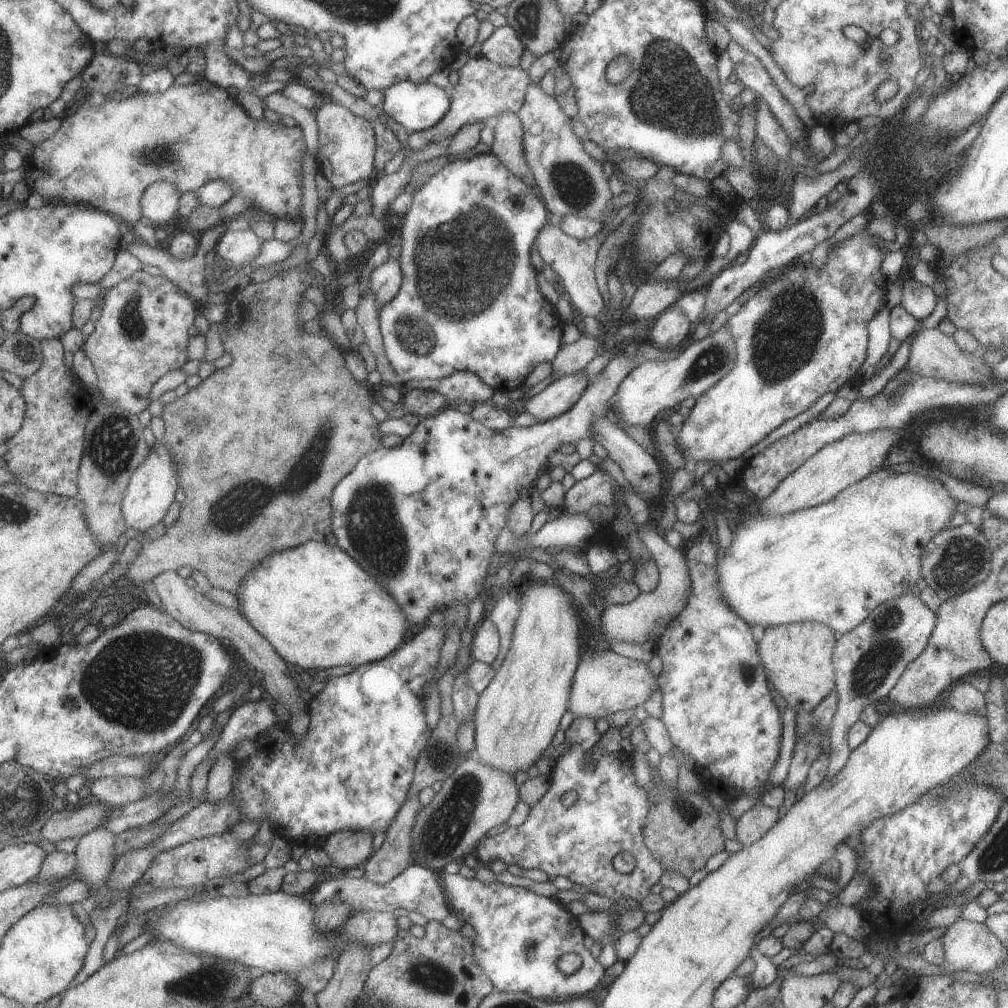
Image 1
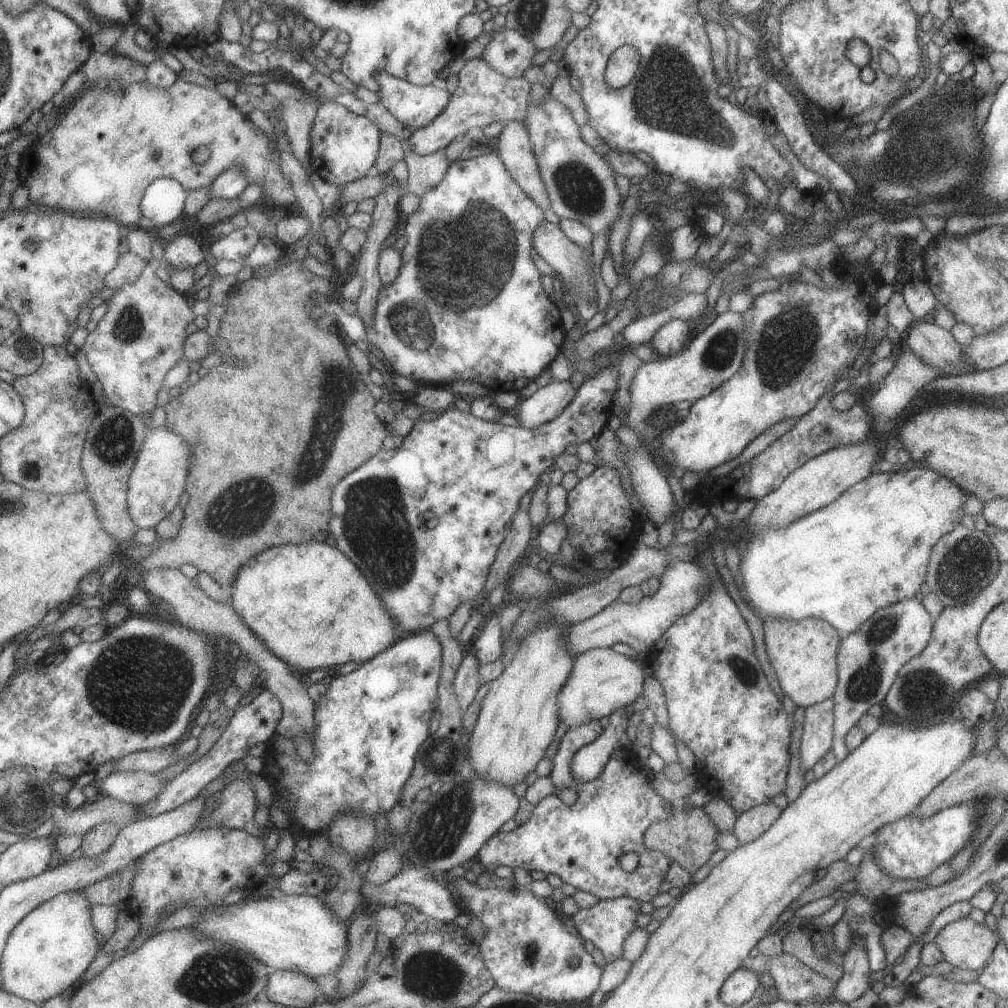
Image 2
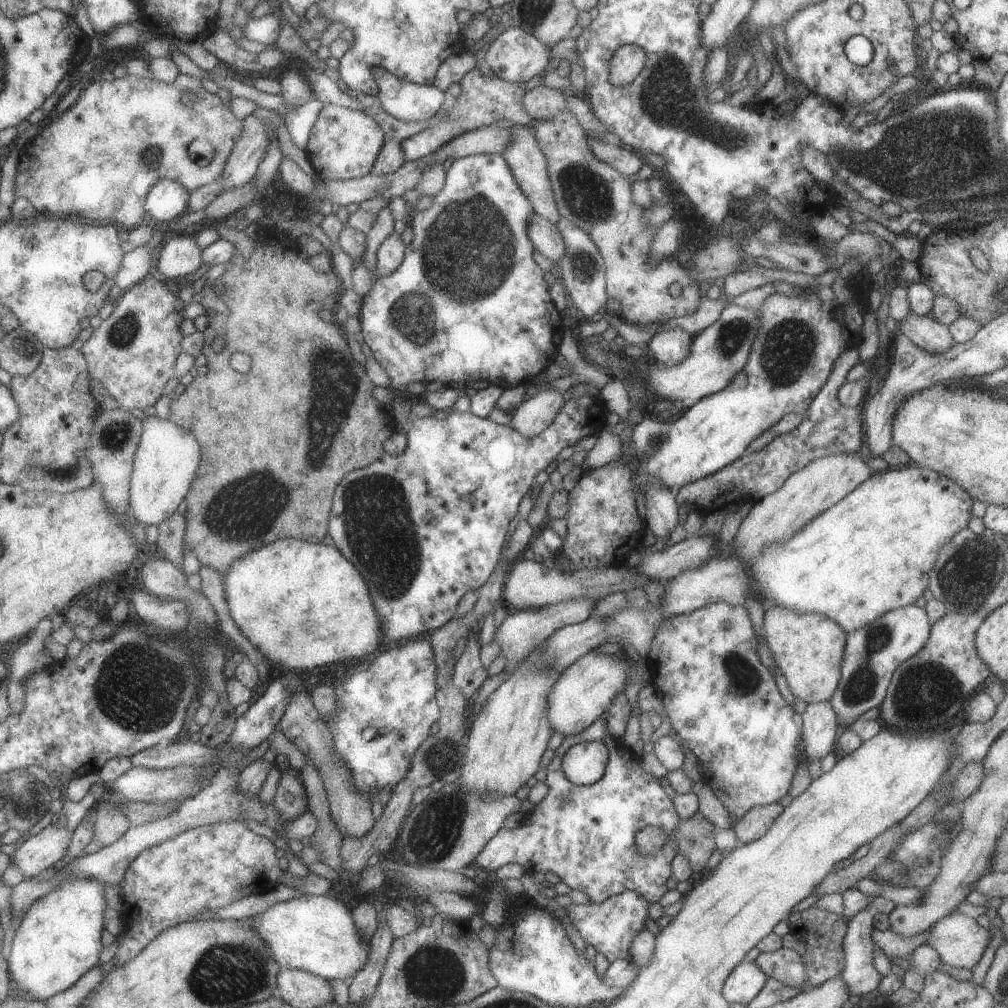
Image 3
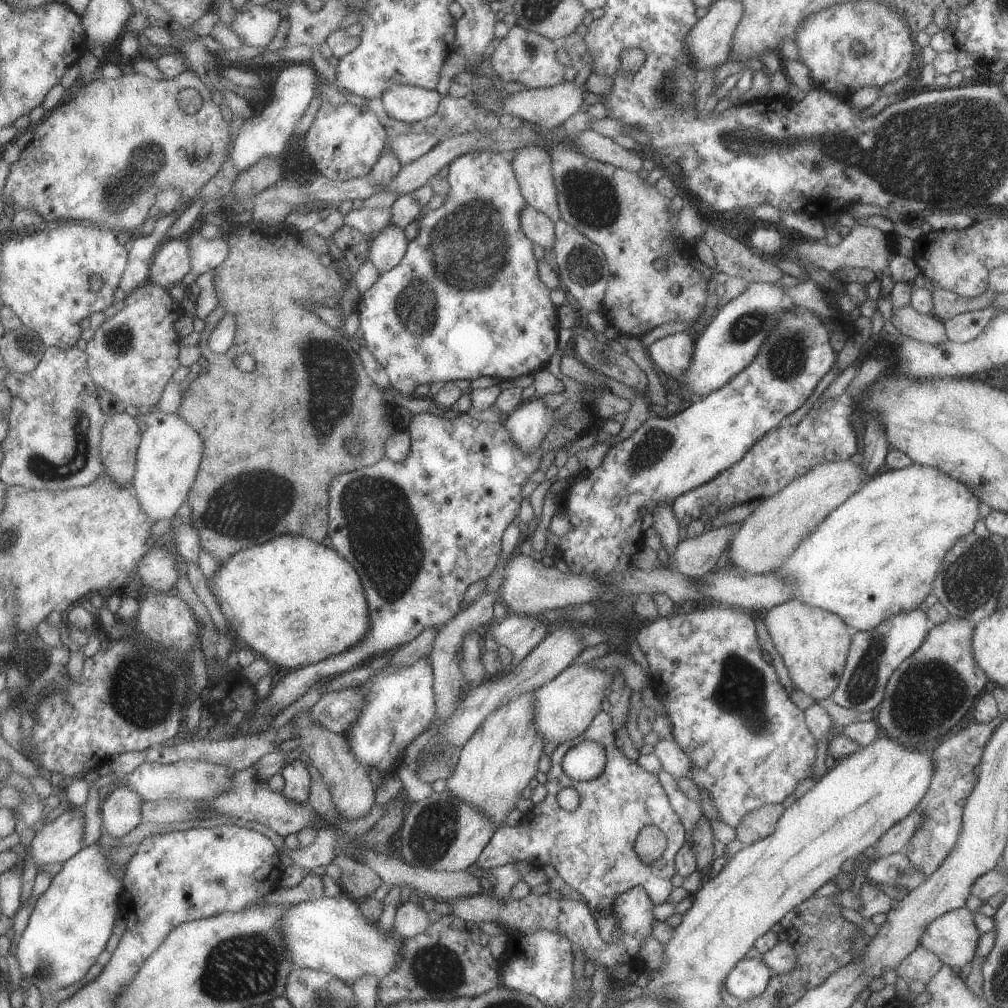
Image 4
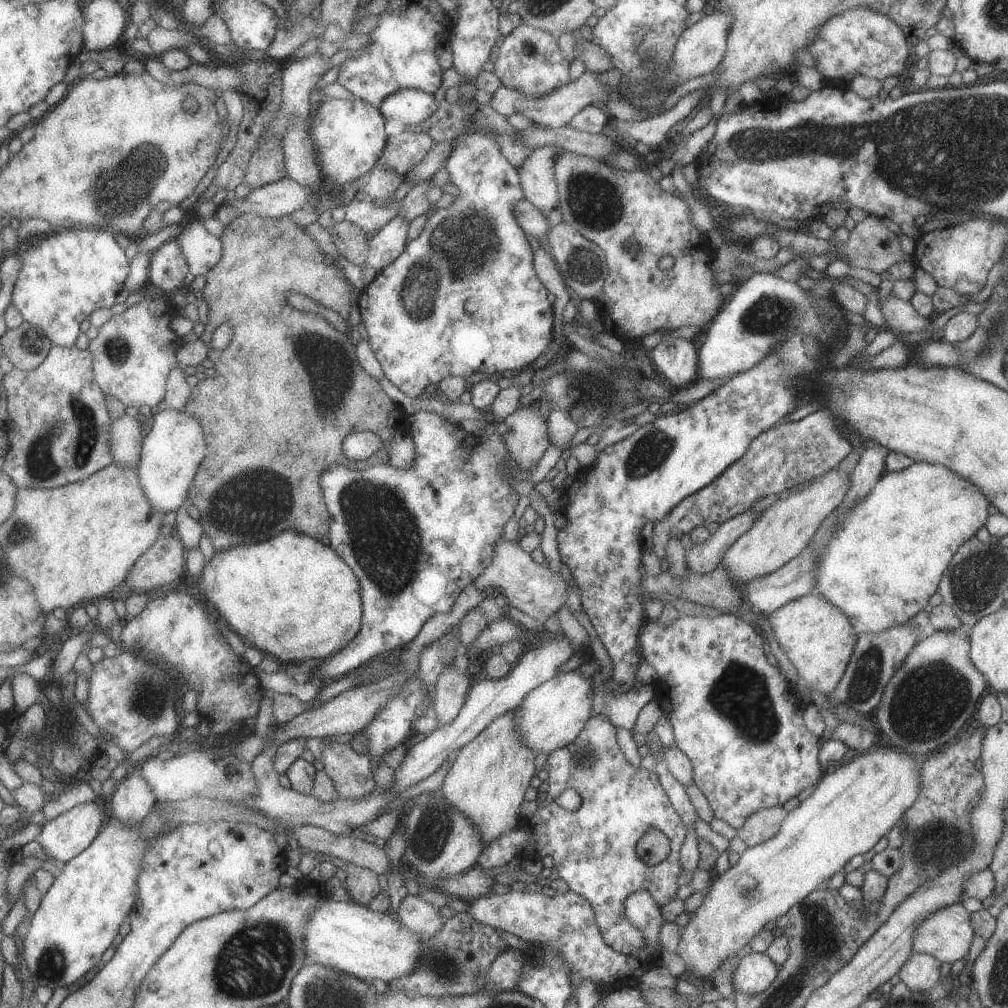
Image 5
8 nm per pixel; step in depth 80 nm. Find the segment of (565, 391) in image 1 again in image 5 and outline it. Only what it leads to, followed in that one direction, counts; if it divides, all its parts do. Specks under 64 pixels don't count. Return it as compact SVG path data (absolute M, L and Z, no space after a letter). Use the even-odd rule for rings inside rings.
M536 402L523 405L506 419L507 448L519 462L521 471L533 470L543 452L549 448L547 423L541 419Z

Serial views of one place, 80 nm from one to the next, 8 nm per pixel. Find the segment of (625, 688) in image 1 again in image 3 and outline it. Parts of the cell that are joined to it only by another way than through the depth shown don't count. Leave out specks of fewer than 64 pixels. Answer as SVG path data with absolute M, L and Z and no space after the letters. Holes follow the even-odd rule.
M589 651L575 659L575 662L560 672L560 677L546 694L546 715L551 730L563 736L571 736L587 728L609 708L614 696L622 691L629 671L635 672L634 666L614 654L602 656Z

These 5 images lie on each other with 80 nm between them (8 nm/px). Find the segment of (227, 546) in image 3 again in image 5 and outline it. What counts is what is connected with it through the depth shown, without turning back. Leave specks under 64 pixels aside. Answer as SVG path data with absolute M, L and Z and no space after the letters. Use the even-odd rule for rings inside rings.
M243 213L237 216L230 222L220 236L220 240L224 245L224 256L218 264L210 270L206 275L208 277L207 287L202 291L204 293L206 302L209 307L209 323L205 326L204 332L200 338L205 342L213 339L215 330L229 322L235 330L235 338L233 342L227 346L227 350L215 350L211 348L209 352L209 359L213 362L213 368L216 375L205 380L199 381L196 387L193 387L193 394L189 404L185 406L184 411L193 418L197 418L203 426L205 432L206 442L209 442L209 454L227 454L227 456L207 456L197 478L193 482L190 489L188 499L200 511L201 525L204 527L204 532L209 536L213 549L217 552L219 550L229 550L235 546L243 546L243 544L255 544L263 542L263 540L271 540L279 534L283 534L285 530L301 532L307 534L317 541L320 541L325 536L330 534L330 519L331 514L327 507L327 500L325 499L323 488L321 488L321 472L329 466L329 464L345 464L347 468L353 470L365 470L376 466L377 464L387 464L390 462L390 454L387 448L379 450L373 454L368 460L351 460L347 458L347 454L343 452L343 442L349 434L370 431L377 434L384 445L393 442L393 438L398 436L400 431L411 433L410 422L411 417L405 414L405 410L396 404L385 394L385 390L379 384L379 380L375 380L371 374L368 374L363 366L360 364L357 355L357 343L351 338L349 333L341 334L325 316L321 314L305 313L289 306L287 302L287 294L301 294L314 300L319 305L323 305L327 310L337 311L344 319L351 318L351 310L355 310L355 286L345 278L344 270L337 265L327 264L327 254L323 252L323 248L319 246L319 242L307 234L307 230L303 226L297 226L297 222L289 216L283 218L263 218L259 214Z

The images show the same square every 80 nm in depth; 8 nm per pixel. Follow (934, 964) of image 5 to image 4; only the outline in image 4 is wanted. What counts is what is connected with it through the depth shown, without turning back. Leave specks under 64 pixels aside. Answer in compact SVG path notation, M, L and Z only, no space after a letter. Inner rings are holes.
M917 945L895 968L897 976L900 976L907 984L913 980L919 980L926 985L931 977L939 970L942 962L926 948Z

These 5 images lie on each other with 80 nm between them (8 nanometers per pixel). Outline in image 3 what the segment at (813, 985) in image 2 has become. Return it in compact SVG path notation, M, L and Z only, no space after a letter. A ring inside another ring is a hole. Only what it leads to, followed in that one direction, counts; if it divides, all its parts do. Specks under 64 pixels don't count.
M779 947L773 952L759 953L752 959L768 977L786 985L800 988L806 981L807 975L800 956L794 950Z

